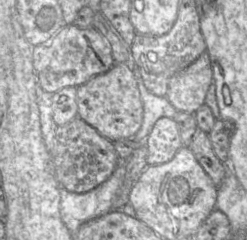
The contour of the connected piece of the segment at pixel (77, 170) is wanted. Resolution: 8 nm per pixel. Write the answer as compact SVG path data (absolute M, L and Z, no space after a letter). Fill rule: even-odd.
M78 116L65 125L57 126L50 154L59 184L62 188L74 193L86 193L93 190L109 179L120 161L125 161L119 159L113 142L101 136Z

